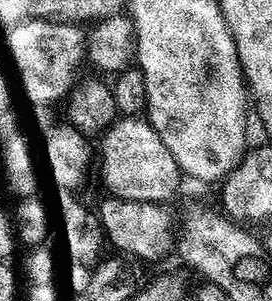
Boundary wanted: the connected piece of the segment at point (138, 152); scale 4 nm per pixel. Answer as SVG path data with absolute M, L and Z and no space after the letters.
M125 115L108 125L104 141L98 144L98 168L104 175L104 184L113 197L130 201L168 202L176 192L181 168L177 166L171 145L143 117Z

